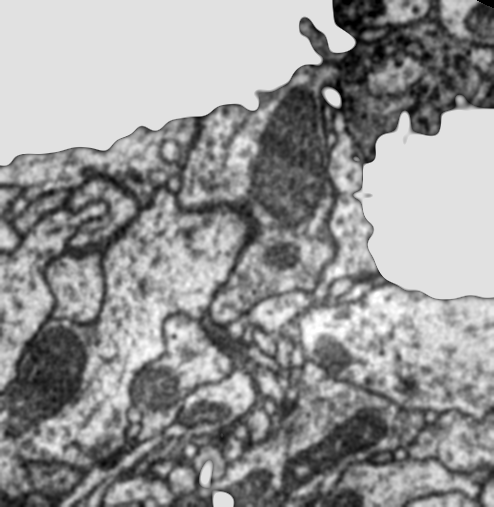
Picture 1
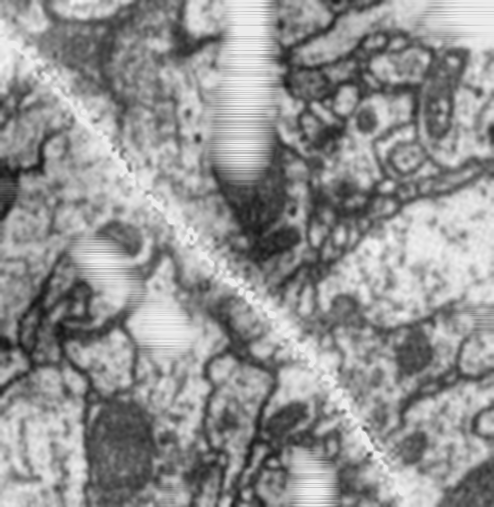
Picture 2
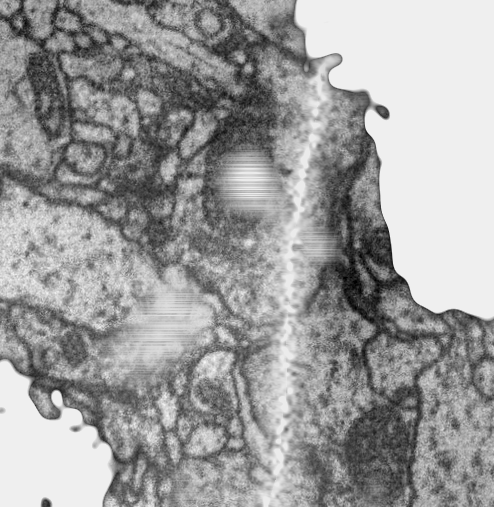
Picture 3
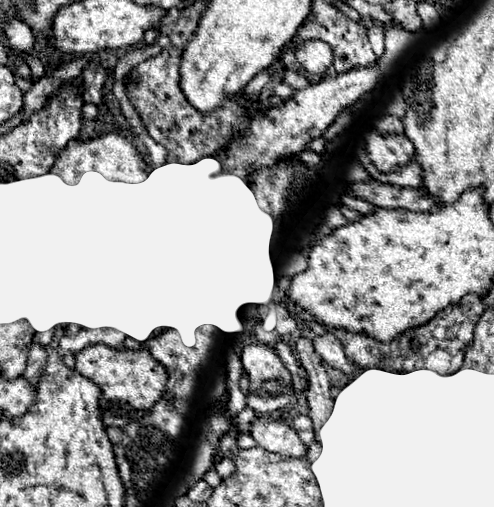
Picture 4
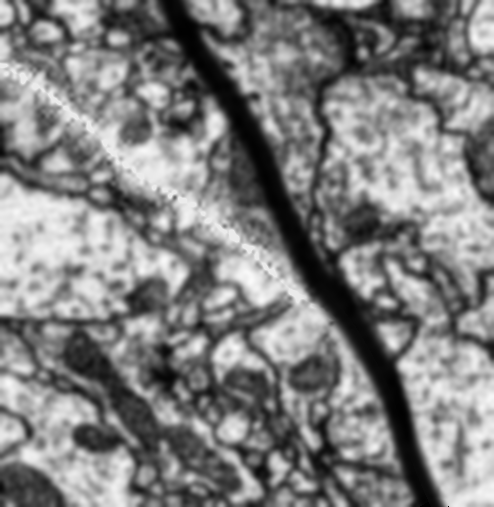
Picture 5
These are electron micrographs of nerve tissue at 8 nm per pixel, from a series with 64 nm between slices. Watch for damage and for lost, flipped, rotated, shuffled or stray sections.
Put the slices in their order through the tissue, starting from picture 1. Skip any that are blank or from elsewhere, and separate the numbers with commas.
1, 5, 2, 3, 4

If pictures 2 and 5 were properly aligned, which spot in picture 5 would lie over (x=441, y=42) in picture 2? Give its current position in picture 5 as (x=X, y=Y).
(x=54, y=53)

